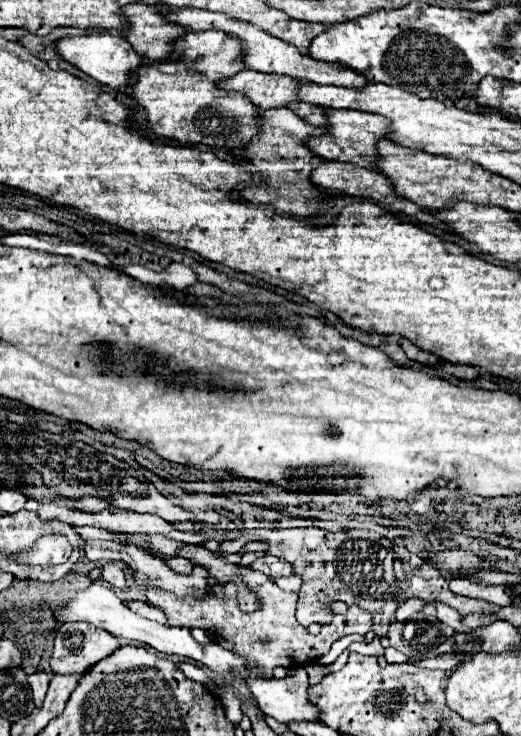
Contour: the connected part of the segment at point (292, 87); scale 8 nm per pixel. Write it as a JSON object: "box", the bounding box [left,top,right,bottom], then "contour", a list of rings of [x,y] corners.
{"box":[222,69,326,127],"contour":[[[244,69],[232,79],[222,81],[224,91],[240,91],[246,93],[260,109],[278,109],[278,107],[290,107],[298,117],[306,119],[310,125],[324,127],[326,117],[324,109],[318,105],[310,105],[298,99],[298,87],[300,83],[284,77],[284,75],[266,75],[258,71]]]}

